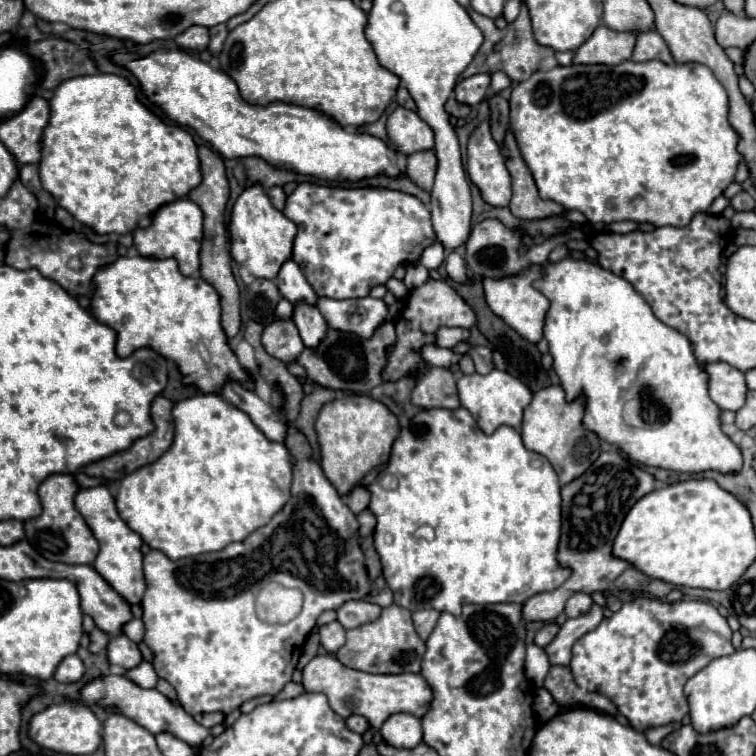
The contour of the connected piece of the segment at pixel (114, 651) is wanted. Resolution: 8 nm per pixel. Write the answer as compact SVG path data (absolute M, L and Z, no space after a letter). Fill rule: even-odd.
M113 636L107 644L107 658L109 658L109 664L111 666L121 666L125 670L131 670L135 668L143 656L137 648L137 644L133 640L129 640L127 636Z

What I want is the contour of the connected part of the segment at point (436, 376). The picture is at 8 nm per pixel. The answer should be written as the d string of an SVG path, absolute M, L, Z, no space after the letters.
M431 368L419 378L411 402L421 408L459 408L455 374L449 368Z

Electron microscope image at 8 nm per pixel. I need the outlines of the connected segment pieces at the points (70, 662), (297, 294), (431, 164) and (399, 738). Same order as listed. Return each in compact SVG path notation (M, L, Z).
M71 654L71 656L67 656L67 658L61 660L61 664L57 666L53 678L57 682L77 682L83 676L83 672L85 672L83 662L79 660L77 654Z
M293 258L287 260L287 264L283 264L283 268L279 268L279 276L277 276L275 284L279 286L279 292L291 304L295 304L299 300L305 300L309 304L317 302L315 290L307 284L307 280L303 276L303 270L299 268L299 264Z
M433 150L417 152L417 154L411 154L407 158L405 174L409 176L411 182L415 182L419 188L423 188L427 192L433 188L435 170L437 170L437 160L435 160L435 152Z
M395 714L381 726L381 736L389 746L395 748L415 748L423 740L421 720L411 714Z

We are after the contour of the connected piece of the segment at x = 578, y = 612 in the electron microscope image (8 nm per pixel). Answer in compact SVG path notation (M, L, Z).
M583 592L573 594L565 604L565 614L567 614L567 618L583 616L583 614L587 614L591 610L591 604L593 604L593 600L591 600L589 594L583 594Z

